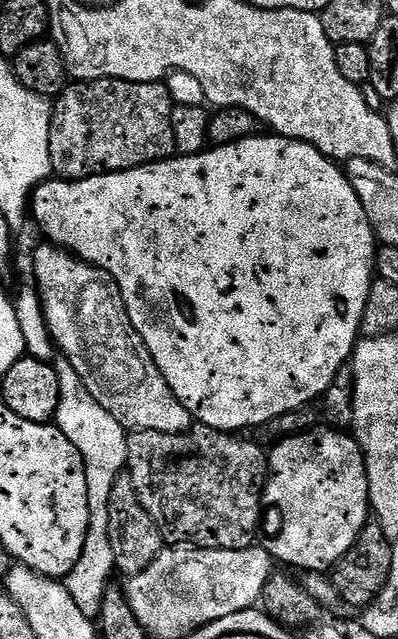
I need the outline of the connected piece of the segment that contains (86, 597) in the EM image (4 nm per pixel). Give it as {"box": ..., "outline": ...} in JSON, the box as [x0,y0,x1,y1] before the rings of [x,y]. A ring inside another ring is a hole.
{"box":[55,359,129,619],"outline":[[[67,359],[56,362],[55,368],[59,379],[59,395],[61,402],[55,424],[58,429],[75,443],[79,455],[85,464],[87,475],[87,495],[89,496],[89,530],[87,531],[87,543],[79,563],[69,573],[67,586],[72,599],[75,599],[83,614],[92,619],[100,618],[101,604],[105,590],[111,584],[111,578],[115,573],[115,551],[111,551],[111,535],[109,534],[109,496],[111,487],[115,487],[115,479],[126,472],[127,443],[129,442],[127,431],[115,419],[115,415],[107,412],[102,405],[83,387],[83,379],[71,367]]]}

